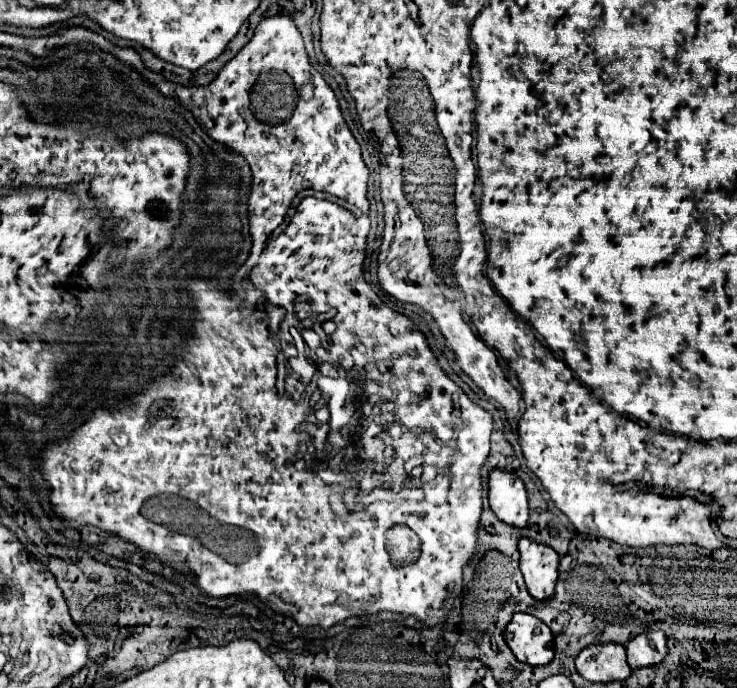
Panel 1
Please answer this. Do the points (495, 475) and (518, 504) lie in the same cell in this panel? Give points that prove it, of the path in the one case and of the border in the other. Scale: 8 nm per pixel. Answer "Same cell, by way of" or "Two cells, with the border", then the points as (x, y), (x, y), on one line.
Same cell, by way of (506, 493)

